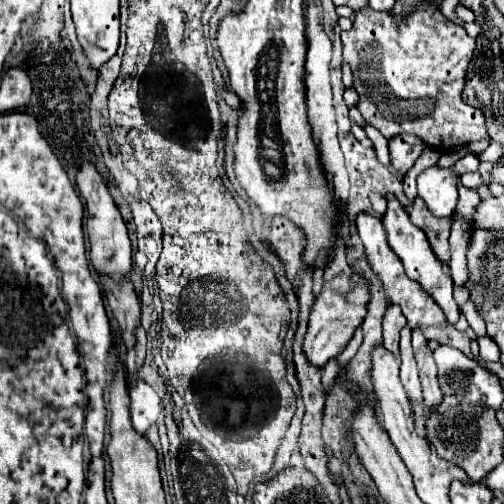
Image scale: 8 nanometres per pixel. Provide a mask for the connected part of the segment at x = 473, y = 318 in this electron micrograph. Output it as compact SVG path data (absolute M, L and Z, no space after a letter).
M472 301L464 303L462 313L466 315L466 319L468 319L470 327L474 329L474 333L476 333L478 337L484 337L484 335L486 335L486 323L484 323L484 319L482 319L482 315L480 315L480 311L478 311L476 303L472 303Z

